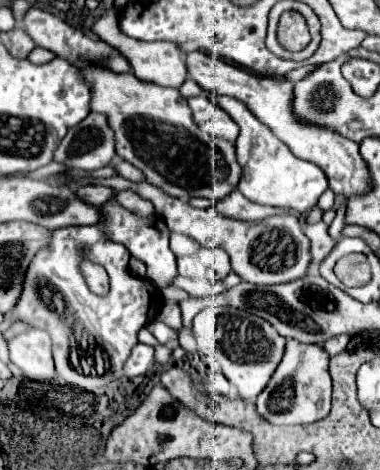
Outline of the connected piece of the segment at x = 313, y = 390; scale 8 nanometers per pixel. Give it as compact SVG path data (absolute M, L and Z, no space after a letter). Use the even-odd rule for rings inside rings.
M288 340L286 354L274 372L270 384L256 400L258 414L274 426L302 426L322 420L330 414L332 380L328 374L328 354L316 344Z

